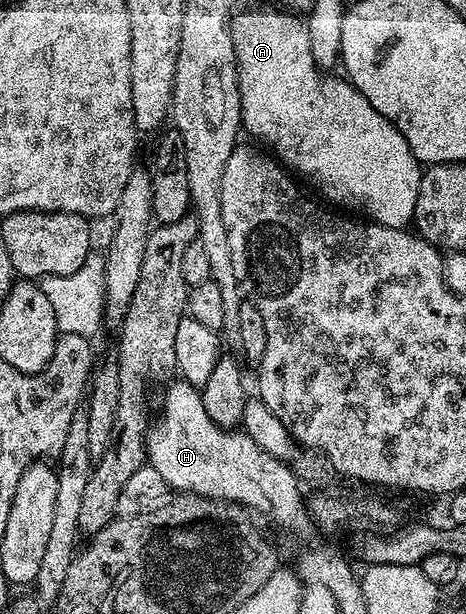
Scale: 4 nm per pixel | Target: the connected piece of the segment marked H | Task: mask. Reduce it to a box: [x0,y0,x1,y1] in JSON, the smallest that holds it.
[147,380,313,534]

